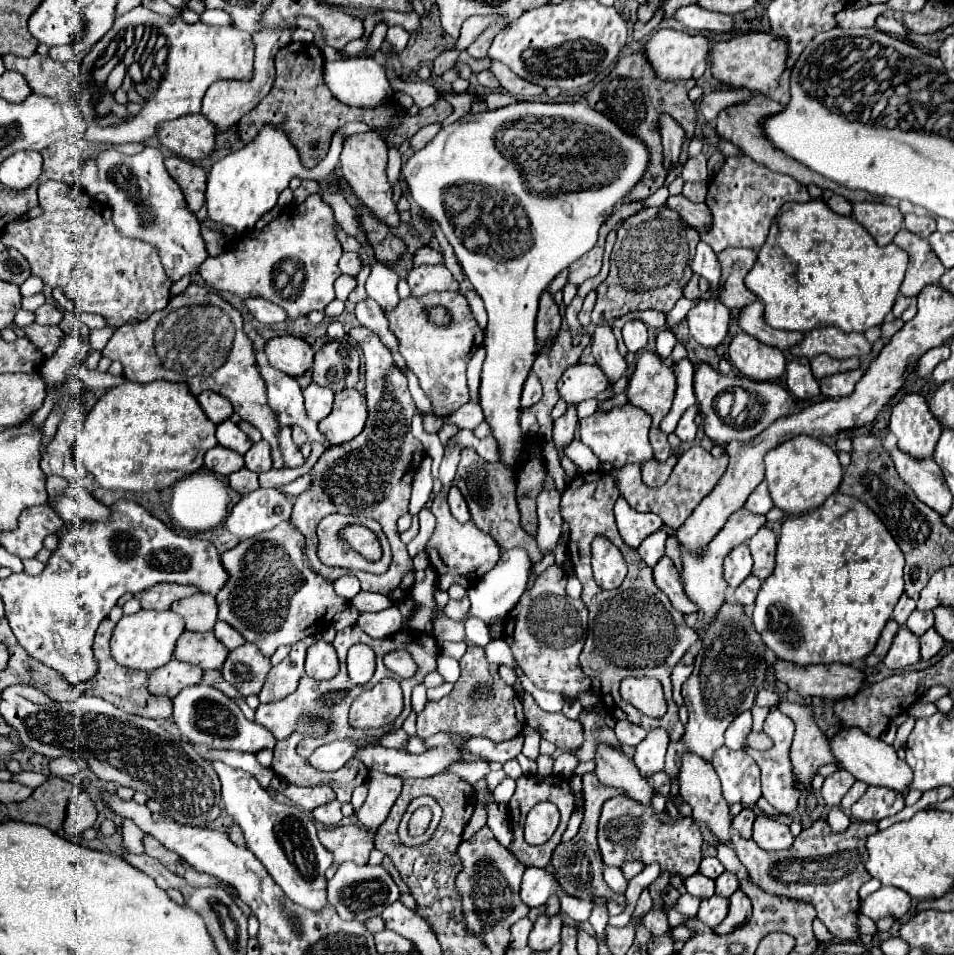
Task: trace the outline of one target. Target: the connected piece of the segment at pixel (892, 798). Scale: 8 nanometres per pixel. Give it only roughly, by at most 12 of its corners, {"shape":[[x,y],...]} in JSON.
{"shape":[[869,787],[851,807],[859,821],[881,821],[905,807],[903,795]]}

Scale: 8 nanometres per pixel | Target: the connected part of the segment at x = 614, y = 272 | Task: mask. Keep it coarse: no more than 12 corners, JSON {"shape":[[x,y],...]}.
{"shape":[[667,205],[617,229],[591,323],[671,311],[699,233]]}

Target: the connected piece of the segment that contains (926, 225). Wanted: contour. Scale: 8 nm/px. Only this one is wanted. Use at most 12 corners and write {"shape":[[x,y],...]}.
{"shape":[[905,215],[905,229],[929,237],[935,221],[927,215]]}

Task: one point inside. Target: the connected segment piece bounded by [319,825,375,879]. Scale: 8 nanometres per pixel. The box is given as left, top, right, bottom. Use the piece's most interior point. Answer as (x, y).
(351, 843)

